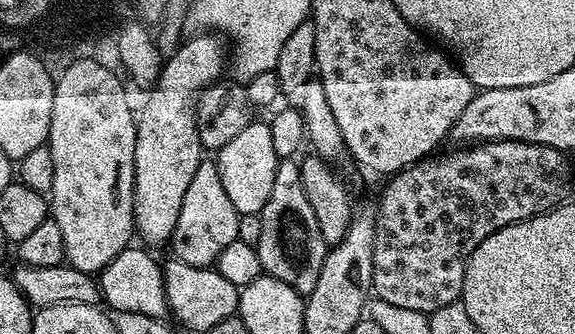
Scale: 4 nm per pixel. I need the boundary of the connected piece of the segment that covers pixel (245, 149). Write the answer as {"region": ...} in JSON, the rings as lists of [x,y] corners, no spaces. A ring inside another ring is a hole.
{"region":[[[251,121],[224,149],[216,153],[220,182],[228,192],[228,201],[238,210],[239,216],[261,215],[268,197],[272,193],[272,184],[276,181],[276,169],[280,162],[276,148],[272,146],[272,129],[269,122]]]}

